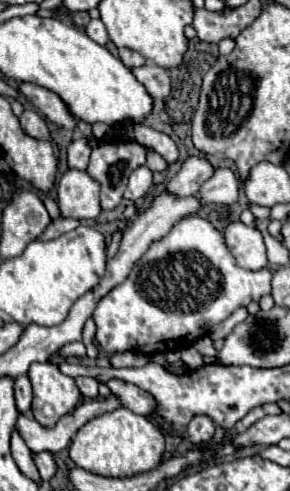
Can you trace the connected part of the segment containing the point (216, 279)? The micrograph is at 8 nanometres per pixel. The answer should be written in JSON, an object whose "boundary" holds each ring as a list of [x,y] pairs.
{"boundary":[[[201,216],[181,218],[171,232],[153,242],[149,250],[135,262],[133,270],[123,284],[113,288],[105,298],[99,300],[93,320],[97,324],[95,340],[107,354],[139,350],[143,354],[155,354],[165,350],[175,350],[189,346],[201,336],[207,336],[209,330],[231,316],[239,306],[247,306],[251,300],[259,300],[263,294],[271,294],[271,272],[263,270],[243,270],[237,266],[233,254],[227,250],[223,234]]]}

